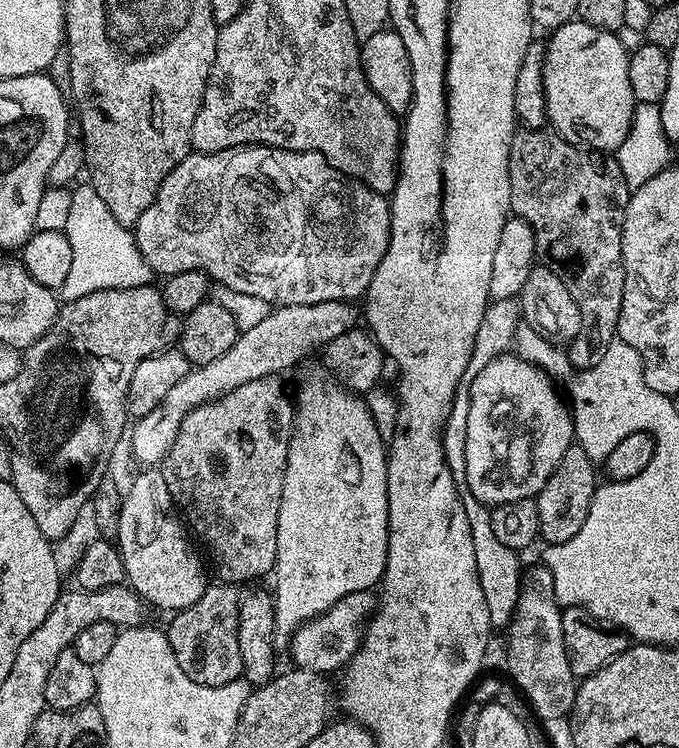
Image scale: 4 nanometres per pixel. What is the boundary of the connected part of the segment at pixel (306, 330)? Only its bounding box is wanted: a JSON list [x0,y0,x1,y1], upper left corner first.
[130,300,361,466]

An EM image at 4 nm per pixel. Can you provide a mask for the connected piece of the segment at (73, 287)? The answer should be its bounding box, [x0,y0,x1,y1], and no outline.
[58,182,154,302]

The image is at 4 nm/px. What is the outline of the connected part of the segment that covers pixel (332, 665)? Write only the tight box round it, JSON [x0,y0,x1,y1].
[290,591,377,674]

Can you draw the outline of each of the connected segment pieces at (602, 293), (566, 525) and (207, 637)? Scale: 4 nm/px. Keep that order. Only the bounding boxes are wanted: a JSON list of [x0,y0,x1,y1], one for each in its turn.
[[510,128,630,370],[534,442,598,545],[166,582,243,686]]

